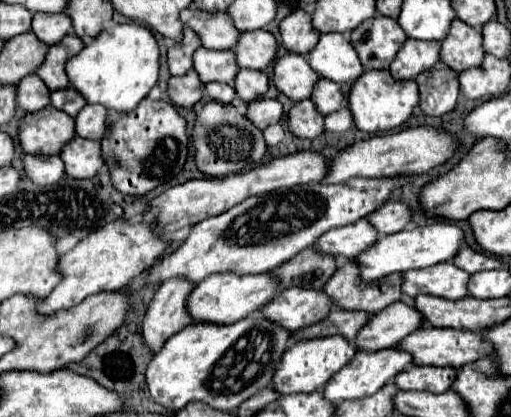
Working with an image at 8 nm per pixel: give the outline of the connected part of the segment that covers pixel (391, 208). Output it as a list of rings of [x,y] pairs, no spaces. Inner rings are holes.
[[[395,200],[385,202],[377,212],[369,216],[371,224],[377,228],[381,236],[405,230],[405,224],[409,224],[411,218],[413,218],[411,208],[405,202],[395,202]]]

